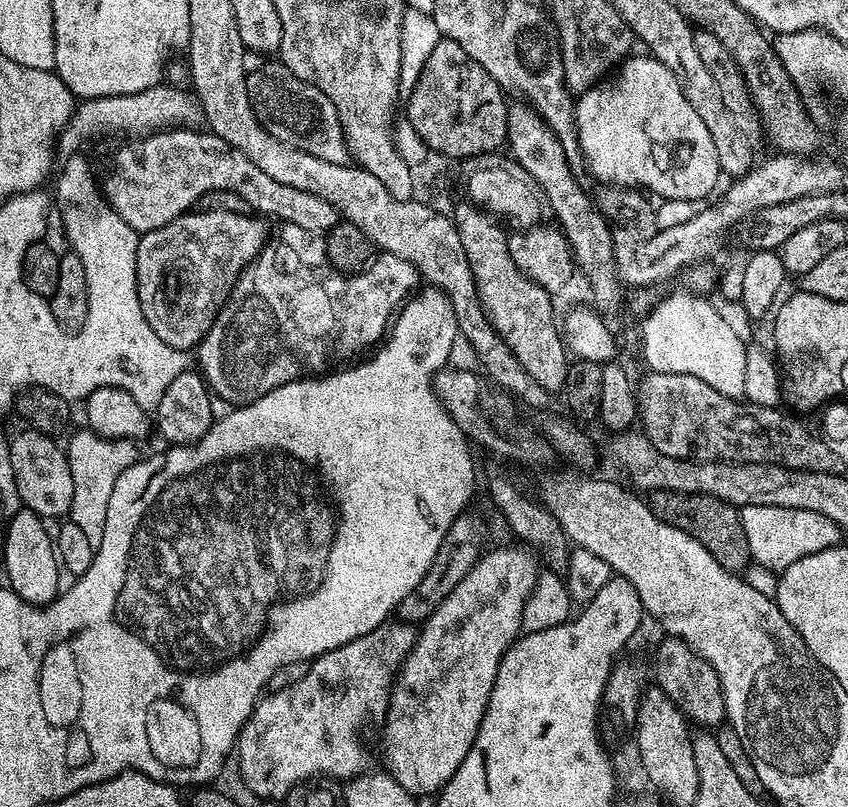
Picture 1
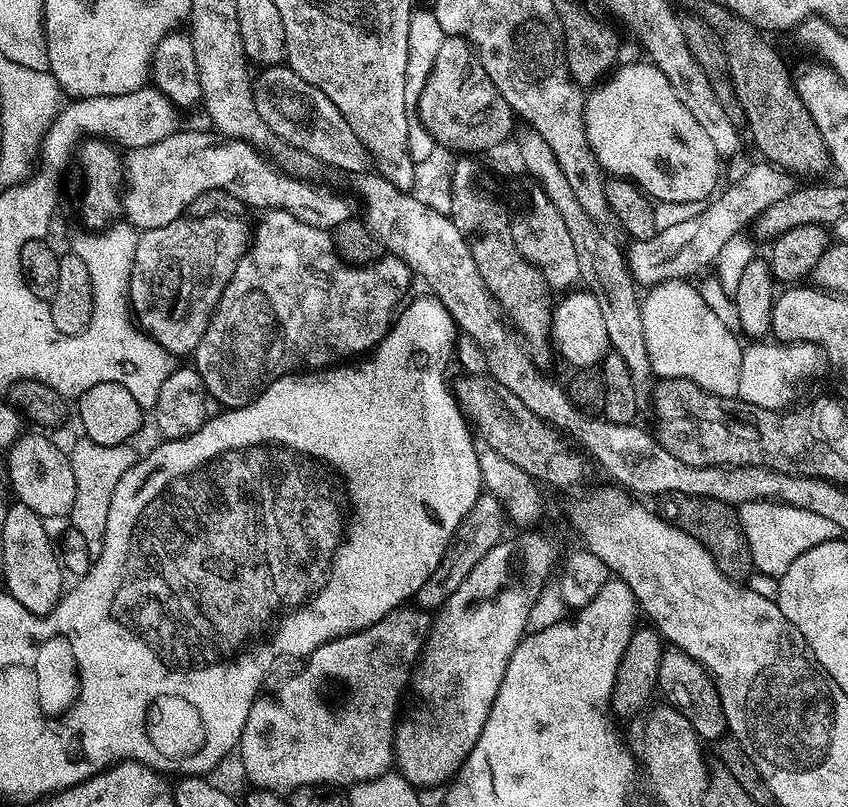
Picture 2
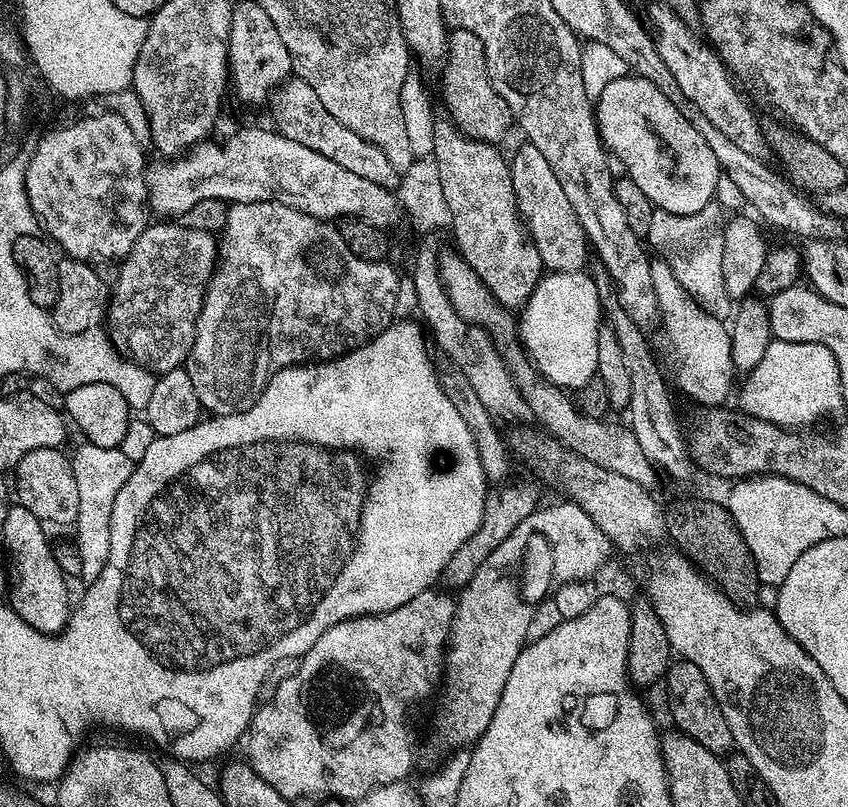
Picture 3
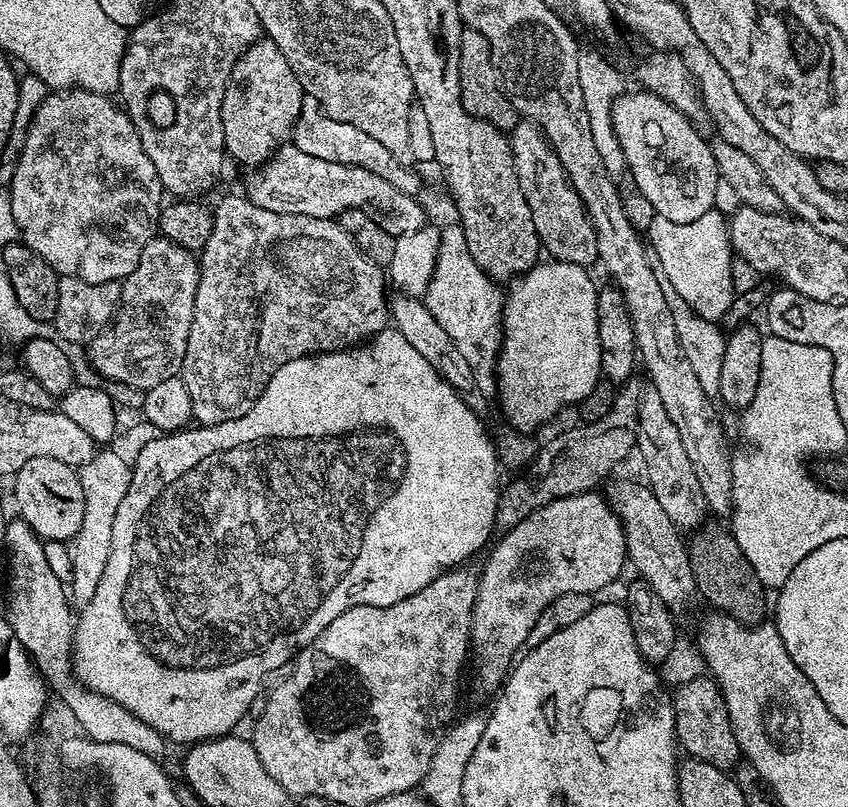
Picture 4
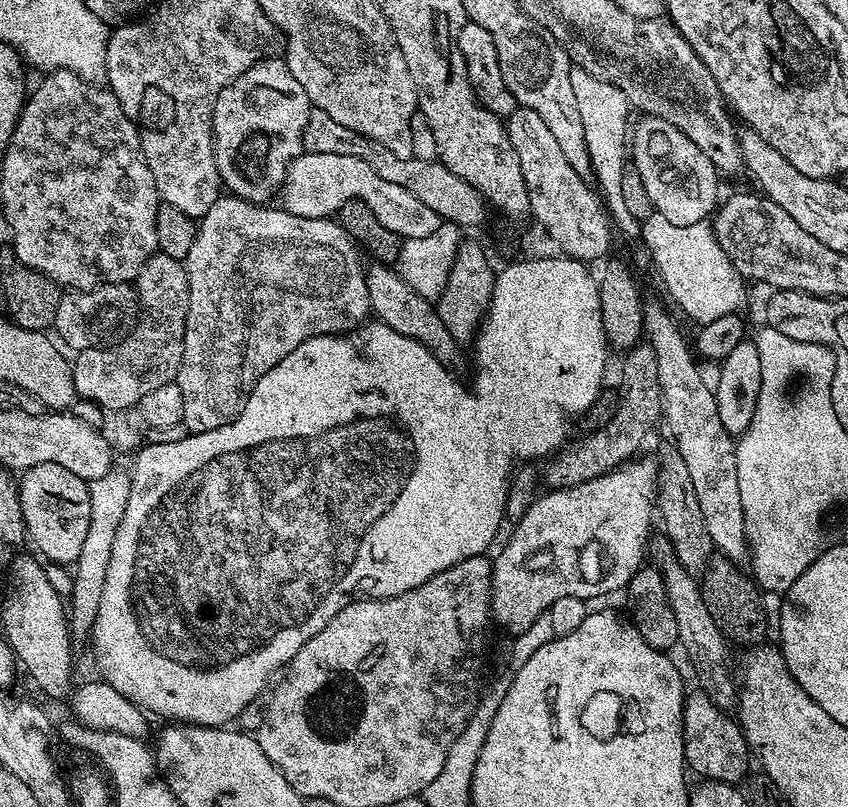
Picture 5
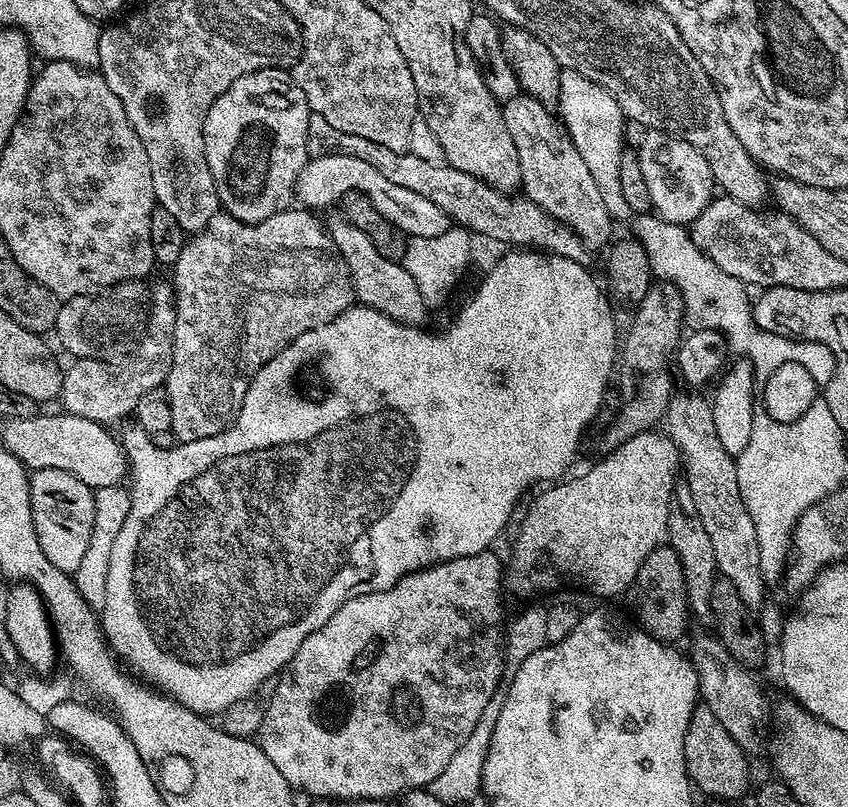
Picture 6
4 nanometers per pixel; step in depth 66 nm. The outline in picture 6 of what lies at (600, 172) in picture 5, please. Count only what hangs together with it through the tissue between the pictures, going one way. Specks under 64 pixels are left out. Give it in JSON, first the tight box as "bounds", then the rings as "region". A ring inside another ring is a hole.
{"bounds":[558,68,634,222],"region":[[[566,68],[560,74],[560,95],[558,97],[559,117],[562,119],[565,132],[574,142],[574,146],[582,158],[586,161],[586,166],[590,169],[590,174],[594,177],[594,186],[598,186],[598,194],[602,194],[602,202],[606,206],[606,214],[610,214],[610,218],[614,222],[633,219],[634,213],[630,210],[630,205],[626,202],[625,196],[622,195],[621,181],[621,163],[622,154],[626,150],[624,144],[624,124],[626,125],[626,117],[624,111],[618,106],[618,102],[605,88],[600,88],[594,82],[587,80],[582,74],[578,74],[572,68]]]}

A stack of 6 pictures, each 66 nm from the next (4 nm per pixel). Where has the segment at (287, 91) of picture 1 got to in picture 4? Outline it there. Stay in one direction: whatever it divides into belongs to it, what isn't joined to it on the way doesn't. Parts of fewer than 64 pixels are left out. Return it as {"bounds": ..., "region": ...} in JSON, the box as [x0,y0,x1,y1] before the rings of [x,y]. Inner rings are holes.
{"bounds":[290,95,421,197],"region":[[[305,95],[296,124],[292,128],[290,140],[298,150],[311,154],[313,158],[326,158],[326,162],[342,162],[355,168],[370,170],[378,174],[378,178],[390,182],[390,186],[402,190],[402,194],[410,194],[415,197],[421,195],[418,173],[411,172],[413,169],[409,165],[397,162],[394,154],[390,154],[390,150],[386,150],[382,142],[370,138],[370,134],[365,134],[363,130],[358,130],[358,126],[330,118],[313,96]]]}

